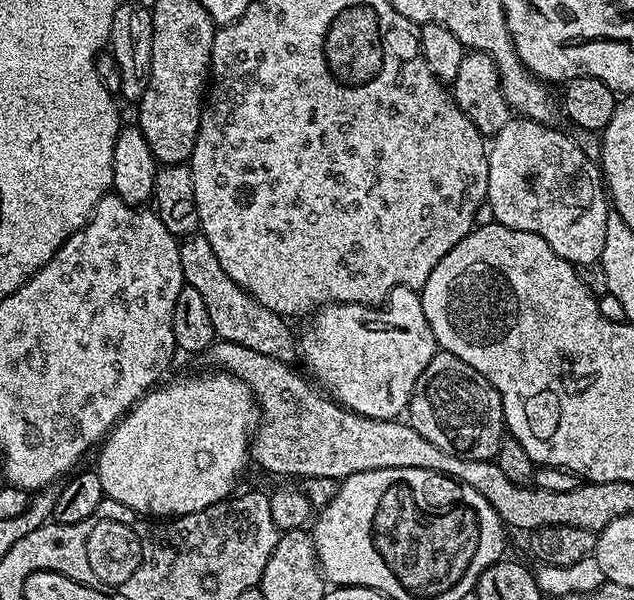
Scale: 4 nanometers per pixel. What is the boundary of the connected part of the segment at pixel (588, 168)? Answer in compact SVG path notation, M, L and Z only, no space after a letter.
M510 117L499 132L492 135L489 152L489 197L488 209L493 209L492 217L501 225L512 230L531 232L547 244L563 260L580 268L601 261L603 240L607 240L607 216L611 203L607 197L603 175L598 163L588 158L576 141L561 130L552 130L552 125L532 122L529 118Z

